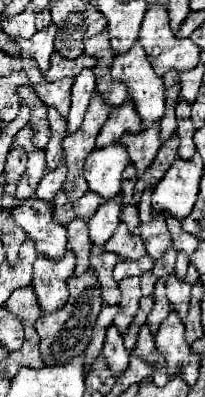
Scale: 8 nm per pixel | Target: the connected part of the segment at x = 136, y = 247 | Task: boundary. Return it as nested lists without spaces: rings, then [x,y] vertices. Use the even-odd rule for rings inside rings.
[[[119,222],[115,234],[105,244],[105,248],[119,254],[119,258],[141,258],[141,256],[145,256],[145,246],[143,246],[141,236],[129,232],[125,222]]]

